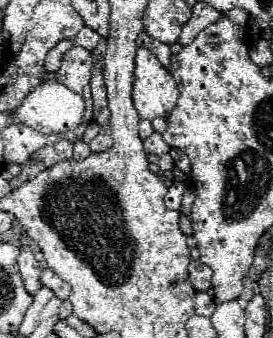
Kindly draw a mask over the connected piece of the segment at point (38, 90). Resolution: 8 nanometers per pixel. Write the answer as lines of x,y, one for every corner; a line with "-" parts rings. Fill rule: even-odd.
48,79
26,95
22,123
38,133
66,133
82,121
84,107
82,95
68,89
60,79

